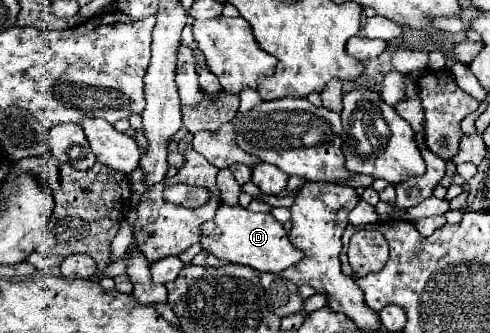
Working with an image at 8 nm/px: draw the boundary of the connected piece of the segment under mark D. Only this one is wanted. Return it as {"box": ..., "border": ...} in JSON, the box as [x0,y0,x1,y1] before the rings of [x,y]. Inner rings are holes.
{"box":[200,203,302,273],"border":[[[222,203],[212,221],[202,225],[200,243],[204,251],[214,253],[218,259],[250,265],[260,273],[282,273],[290,265],[296,265],[302,259],[302,253],[290,243],[282,223],[278,223],[270,213],[252,213],[244,207],[230,207]]]}

